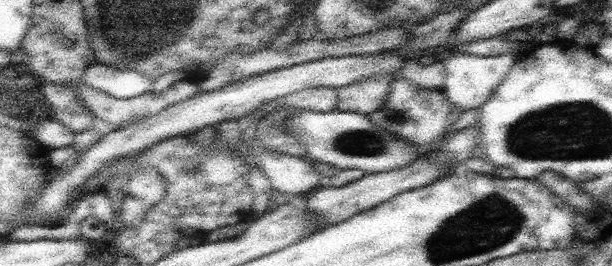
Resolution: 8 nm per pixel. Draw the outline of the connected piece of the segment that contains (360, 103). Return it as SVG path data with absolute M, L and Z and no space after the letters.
M396 73L385 75L381 79L367 79L365 81L338 87L337 109L341 112L360 112L371 114L375 109L383 106Z

